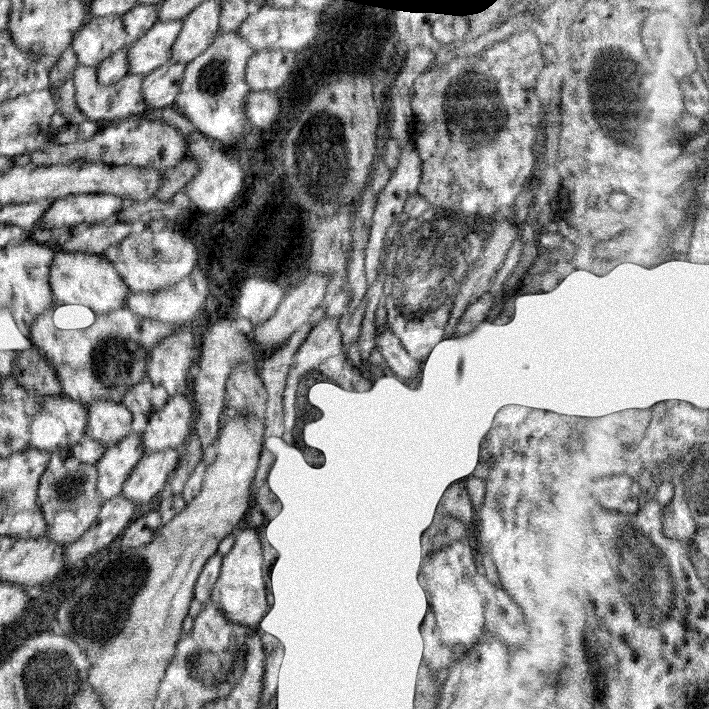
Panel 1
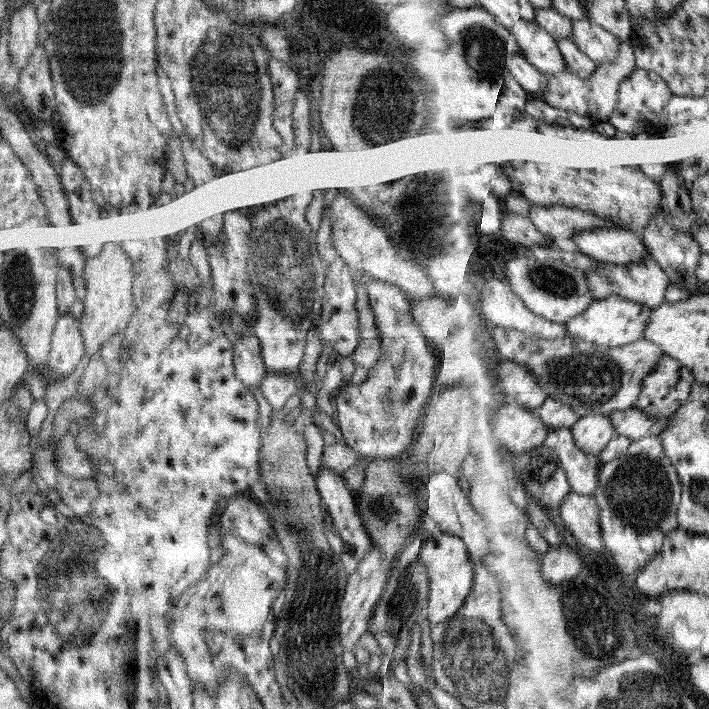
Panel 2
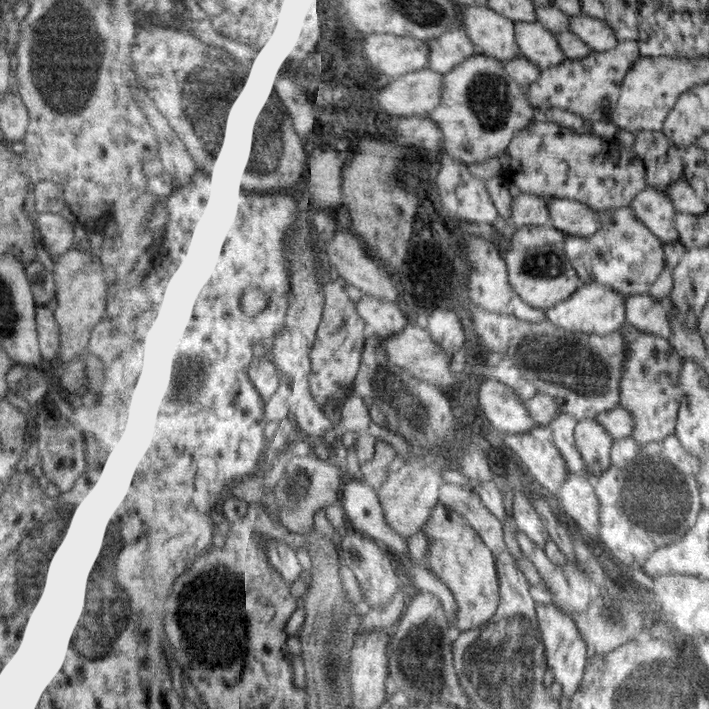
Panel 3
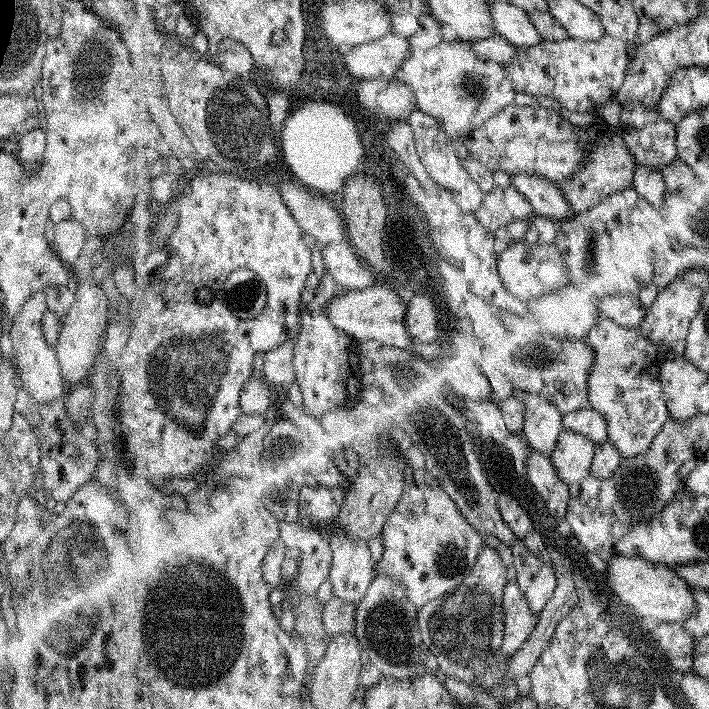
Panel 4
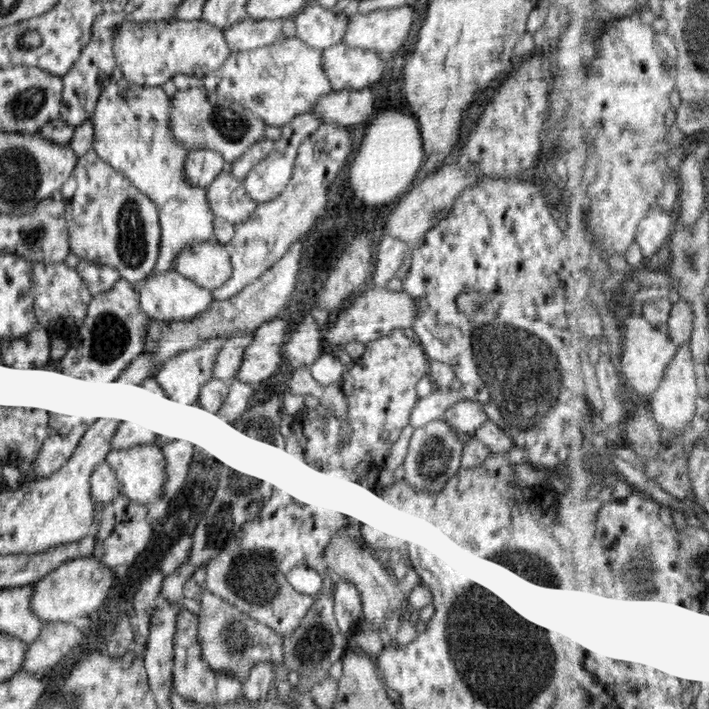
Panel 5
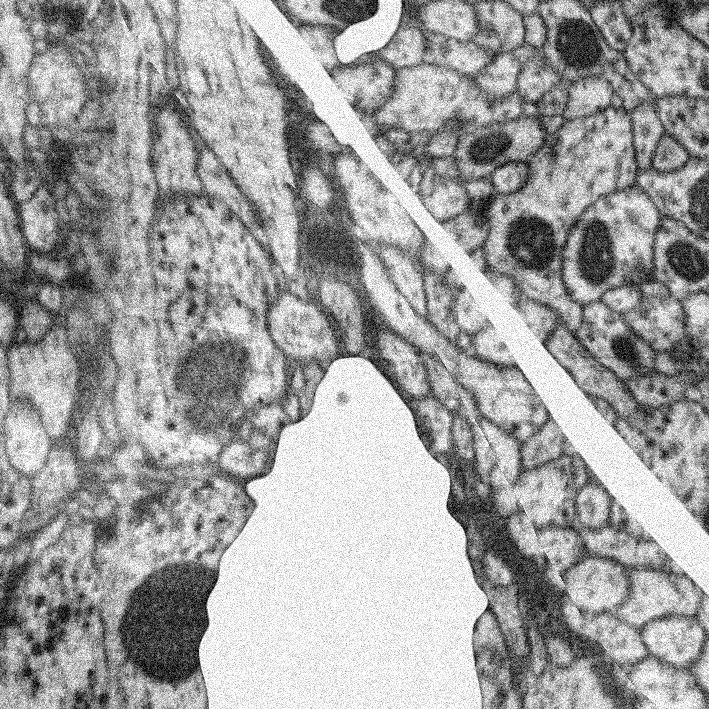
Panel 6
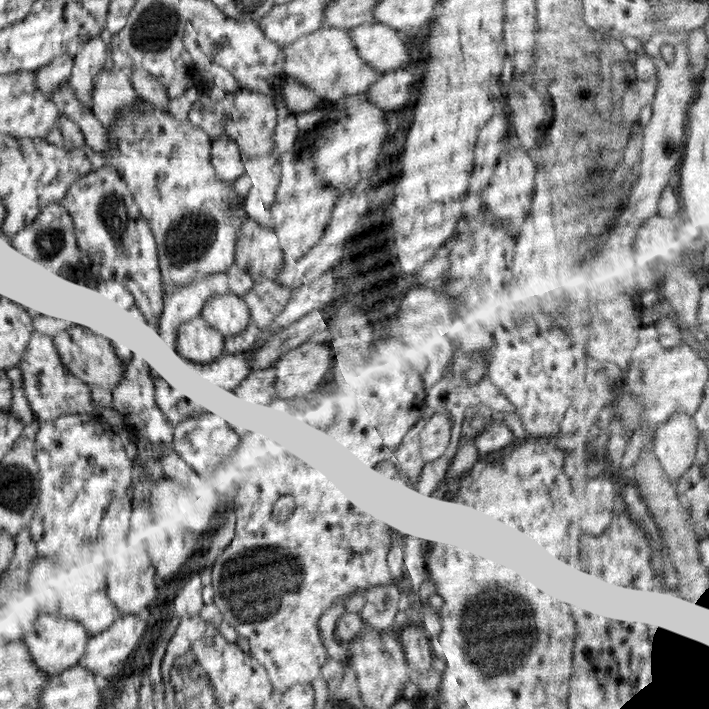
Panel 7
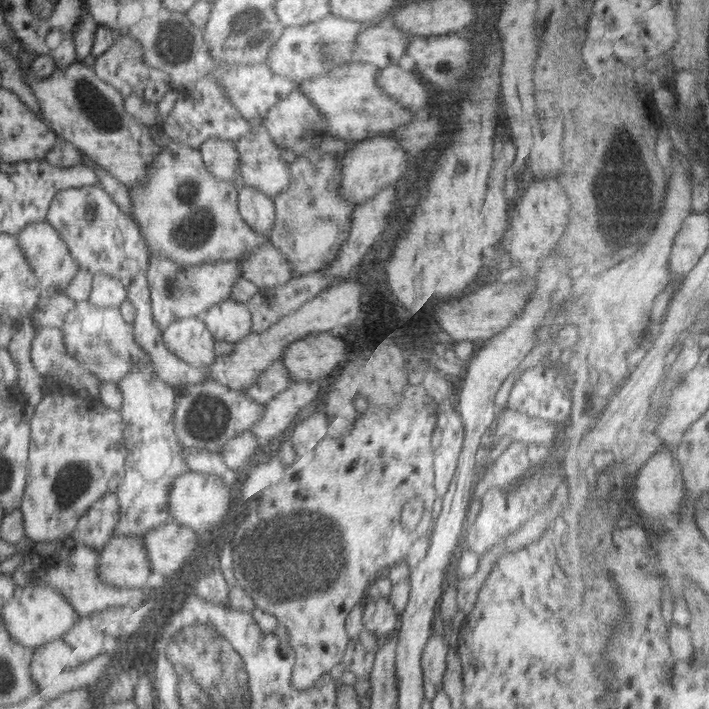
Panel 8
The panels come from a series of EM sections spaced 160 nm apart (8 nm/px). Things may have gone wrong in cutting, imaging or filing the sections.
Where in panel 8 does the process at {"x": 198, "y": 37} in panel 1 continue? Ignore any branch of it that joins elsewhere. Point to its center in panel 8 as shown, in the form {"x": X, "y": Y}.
{"x": 301, "y": 4}

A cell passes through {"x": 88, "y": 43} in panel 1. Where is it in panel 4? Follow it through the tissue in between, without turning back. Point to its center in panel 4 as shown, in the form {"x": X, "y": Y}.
{"x": 580, "y": 23}

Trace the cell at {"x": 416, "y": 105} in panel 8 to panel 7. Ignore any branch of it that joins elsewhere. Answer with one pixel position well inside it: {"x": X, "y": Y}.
{"x": 384, "y": 50}

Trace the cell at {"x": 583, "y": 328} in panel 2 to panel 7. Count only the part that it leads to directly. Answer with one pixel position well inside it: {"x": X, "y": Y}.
{"x": 199, "y": 341}

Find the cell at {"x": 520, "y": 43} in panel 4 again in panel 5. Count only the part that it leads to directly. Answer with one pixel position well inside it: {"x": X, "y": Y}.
{"x": 227, "y": 4}

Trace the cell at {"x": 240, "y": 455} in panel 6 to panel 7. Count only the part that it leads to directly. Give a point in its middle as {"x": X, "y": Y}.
{"x": 498, "y": 437}

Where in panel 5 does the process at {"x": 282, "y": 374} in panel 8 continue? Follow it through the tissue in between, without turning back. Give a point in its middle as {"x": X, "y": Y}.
{"x": 227, "y": 366}

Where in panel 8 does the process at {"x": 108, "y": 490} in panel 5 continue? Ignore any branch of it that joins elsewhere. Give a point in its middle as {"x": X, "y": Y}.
{"x": 98, "y": 526}

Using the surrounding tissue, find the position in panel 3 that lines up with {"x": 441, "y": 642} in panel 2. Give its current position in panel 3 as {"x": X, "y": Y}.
{"x": 478, "y": 657}

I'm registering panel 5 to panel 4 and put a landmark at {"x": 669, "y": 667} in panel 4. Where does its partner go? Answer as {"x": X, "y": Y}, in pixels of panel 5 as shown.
{"x": 29, "y": 675}

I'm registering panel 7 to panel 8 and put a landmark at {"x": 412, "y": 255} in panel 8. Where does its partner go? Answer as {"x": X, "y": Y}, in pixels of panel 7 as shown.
{"x": 417, "y": 224}

